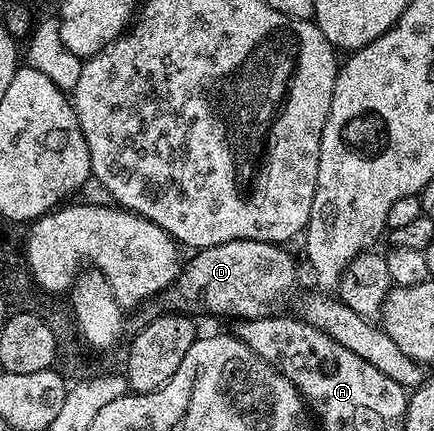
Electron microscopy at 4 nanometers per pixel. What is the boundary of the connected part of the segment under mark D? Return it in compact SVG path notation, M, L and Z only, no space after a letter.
M227 240L227 244L215 244L214 246L207 246L196 251L197 254L193 259L184 263L183 269L177 276L176 282L171 283L167 289L161 291L160 301L165 301L170 311L173 312L193 312L189 310L197 310L202 306L205 310L210 310L213 314L234 314L234 319L244 320L246 318L268 318L270 316L277 316L282 313L281 308L293 293L297 290L297 262L288 254L284 245L275 242L264 242L263 240Z

